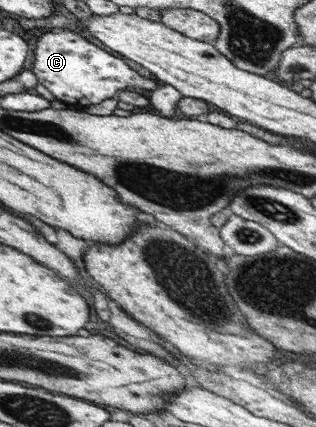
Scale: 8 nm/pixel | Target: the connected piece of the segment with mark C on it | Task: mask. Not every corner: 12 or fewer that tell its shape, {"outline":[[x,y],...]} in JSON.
{"outline":[[70,29],[36,40],[30,70],[65,106],[154,92]]}

